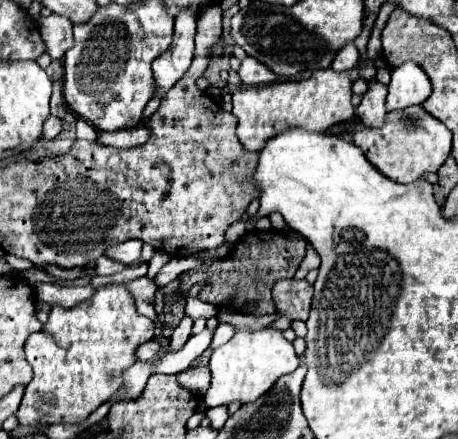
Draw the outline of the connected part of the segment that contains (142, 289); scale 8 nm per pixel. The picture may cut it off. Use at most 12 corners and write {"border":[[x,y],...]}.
{"border":[[147,277],[127,281],[138,312],[157,322],[157,287]]}

